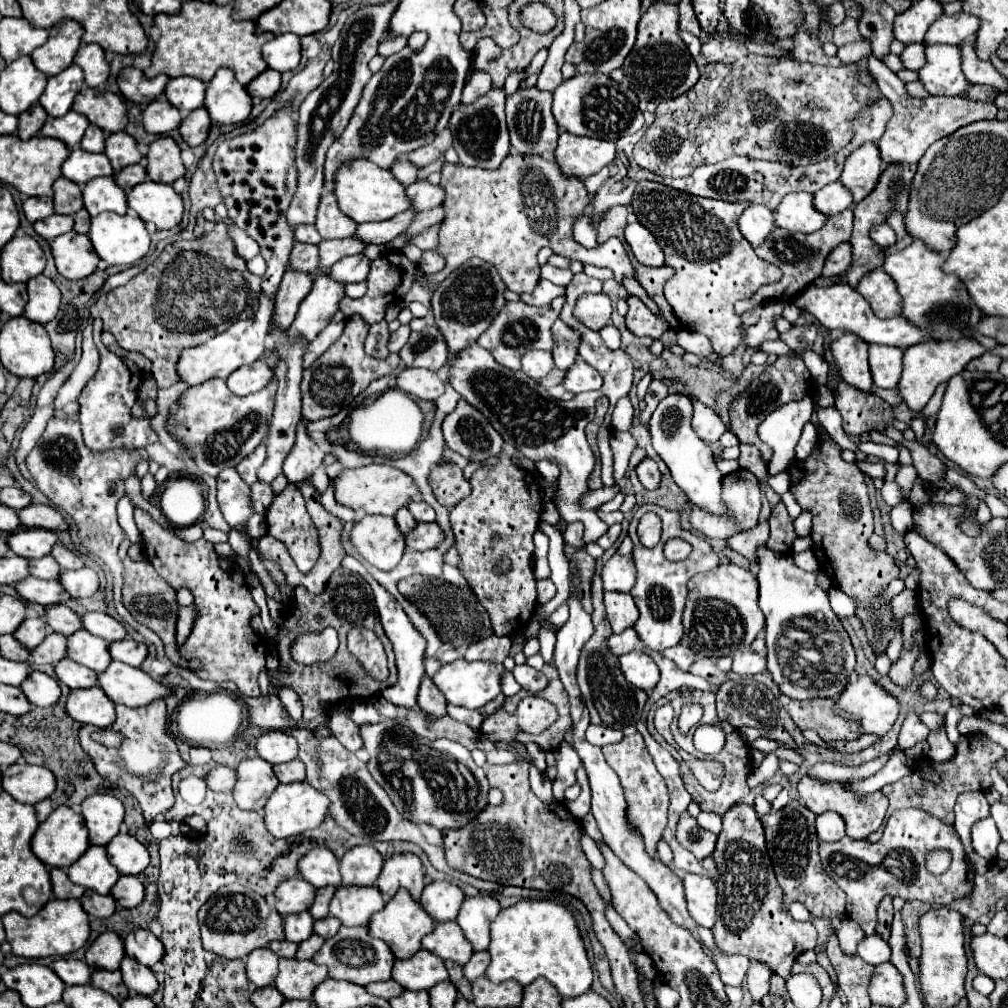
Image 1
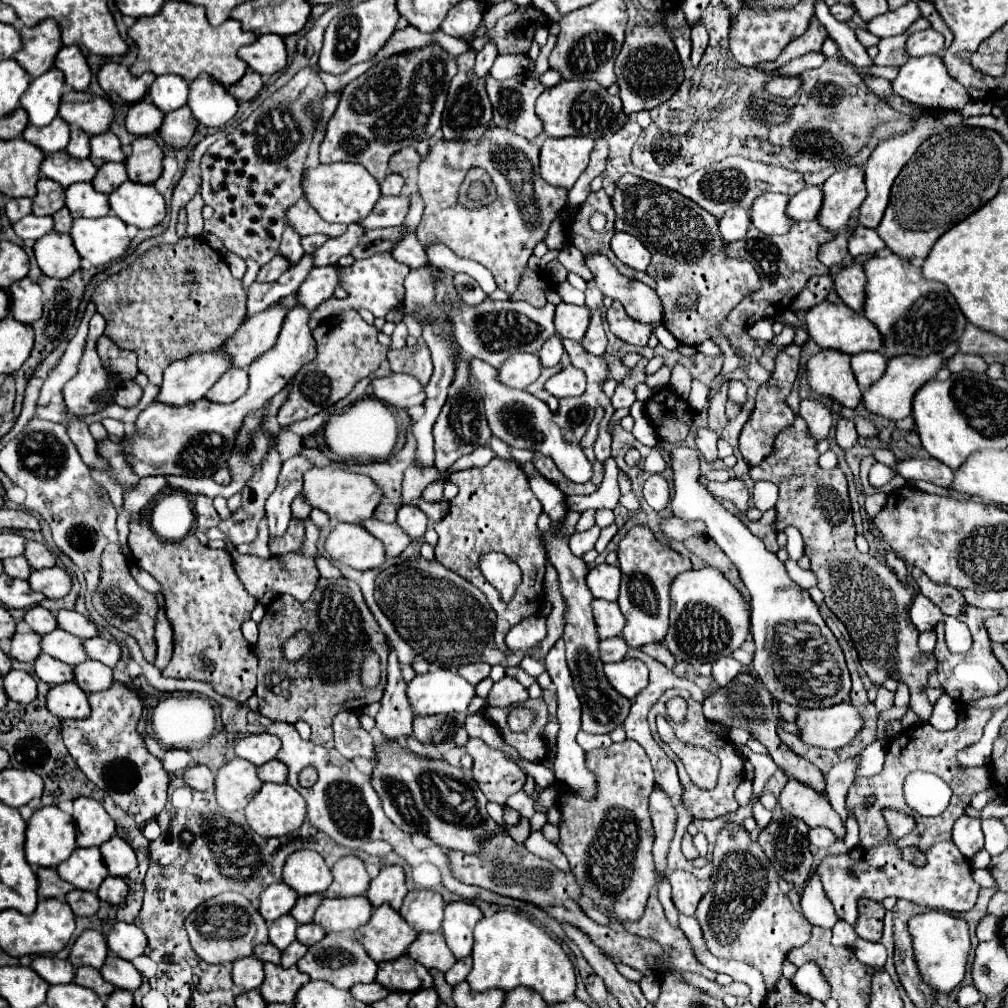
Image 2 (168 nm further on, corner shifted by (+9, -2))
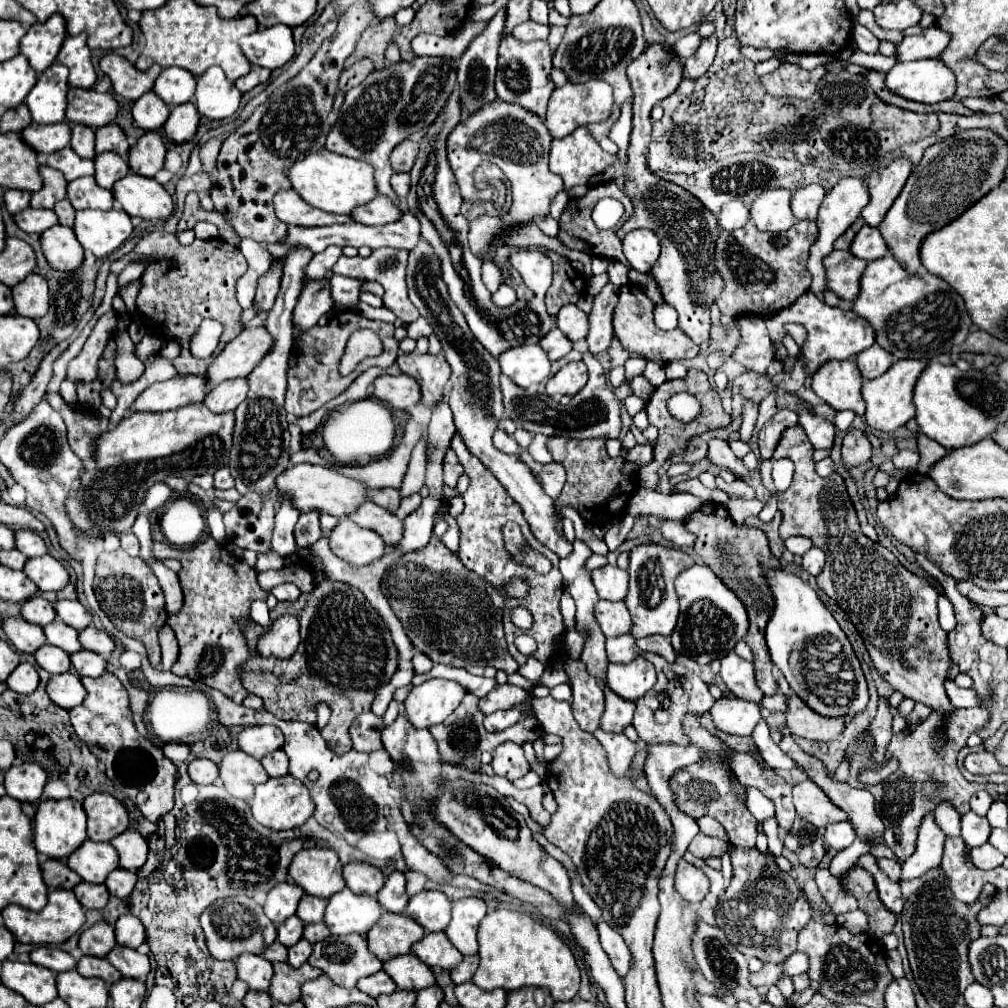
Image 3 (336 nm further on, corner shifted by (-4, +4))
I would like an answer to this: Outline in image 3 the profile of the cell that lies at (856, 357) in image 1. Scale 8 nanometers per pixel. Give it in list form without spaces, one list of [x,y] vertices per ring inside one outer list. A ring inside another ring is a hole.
[[[832,360],[826,362],[814,376],[812,376],[812,390],[818,398],[822,398],[834,410],[852,410],[856,416],[864,414],[864,400],[862,400],[862,376],[854,360]]]

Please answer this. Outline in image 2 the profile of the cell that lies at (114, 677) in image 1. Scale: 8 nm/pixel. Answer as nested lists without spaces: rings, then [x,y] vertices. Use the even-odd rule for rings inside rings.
[[[87,660],[85,664],[79,664],[79,668],[75,666],[75,680],[79,684],[79,688],[87,694],[91,692],[103,692],[107,688],[111,688],[113,680],[113,670],[107,668],[105,664]]]

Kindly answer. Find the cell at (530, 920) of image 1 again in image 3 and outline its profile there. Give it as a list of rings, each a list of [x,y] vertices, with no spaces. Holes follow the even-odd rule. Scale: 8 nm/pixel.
[[[494,910],[478,926],[480,966],[472,982],[482,990],[502,988],[506,992],[524,986],[548,988],[554,1000],[570,1000],[578,994],[580,970],[570,948],[546,926],[528,914],[514,910]]]

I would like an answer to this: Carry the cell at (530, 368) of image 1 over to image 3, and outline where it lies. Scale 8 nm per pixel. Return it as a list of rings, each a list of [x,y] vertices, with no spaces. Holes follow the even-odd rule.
[[[538,344],[510,348],[498,356],[500,372],[520,388],[534,388],[550,376],[550,360]]]

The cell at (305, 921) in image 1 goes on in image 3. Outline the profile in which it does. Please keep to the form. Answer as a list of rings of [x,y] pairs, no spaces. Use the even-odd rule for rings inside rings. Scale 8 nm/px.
[[[298,916],[288,918],[284,924],[278,924],[278,942],[284,946],[294,946],[304,932],[304,922]]]

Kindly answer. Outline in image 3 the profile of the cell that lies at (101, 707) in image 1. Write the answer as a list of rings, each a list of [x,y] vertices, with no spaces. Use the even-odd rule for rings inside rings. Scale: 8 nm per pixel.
[[[74,672],[50,676],[46,692],[50,694],[50,700],[54,704],[58,704],[60,708],[66,708],[66,710],[82,704],[84,696],[86,696],[84,686],[80,684],[80,676]]]

